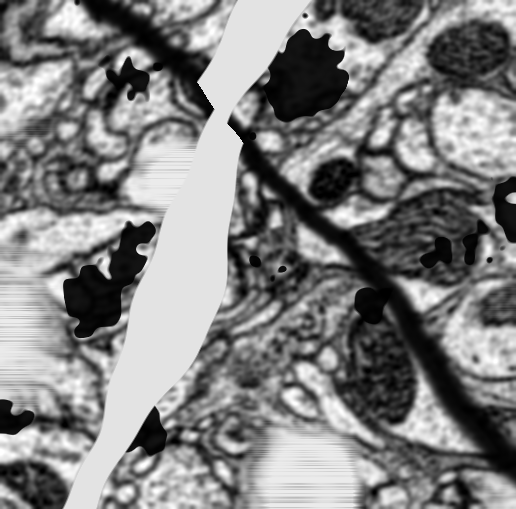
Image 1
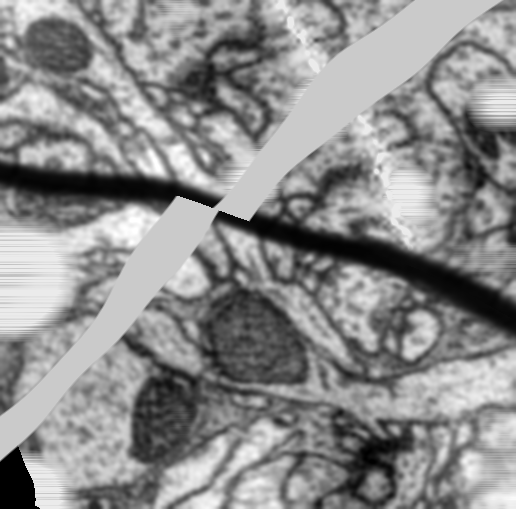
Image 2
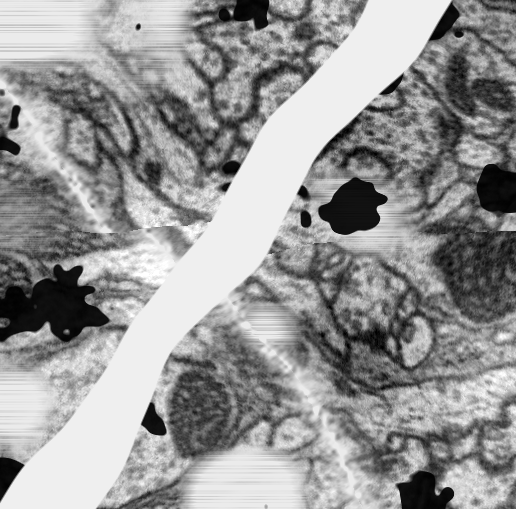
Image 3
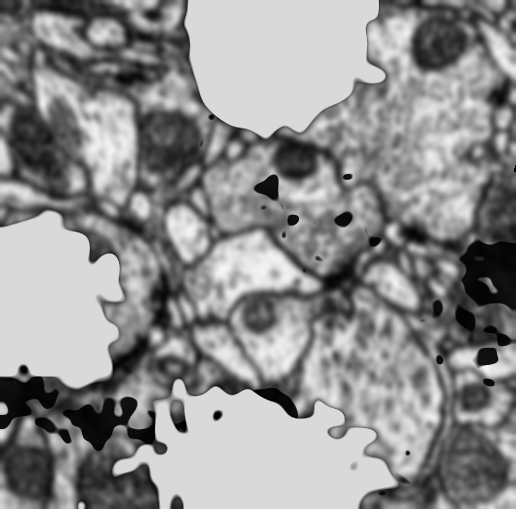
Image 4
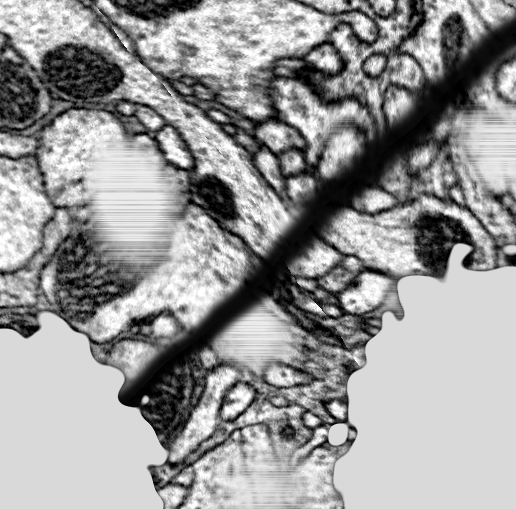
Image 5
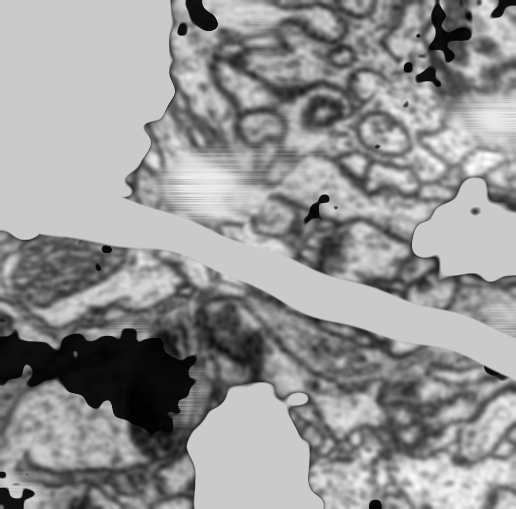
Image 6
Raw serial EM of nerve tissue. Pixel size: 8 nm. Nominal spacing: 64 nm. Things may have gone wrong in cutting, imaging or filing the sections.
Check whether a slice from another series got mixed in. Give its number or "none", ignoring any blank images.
4

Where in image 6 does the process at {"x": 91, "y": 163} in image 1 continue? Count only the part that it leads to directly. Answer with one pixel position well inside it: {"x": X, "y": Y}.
{"x": 453, "y": 181}

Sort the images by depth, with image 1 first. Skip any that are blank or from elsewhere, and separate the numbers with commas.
1, 5, 6, 3, 2

